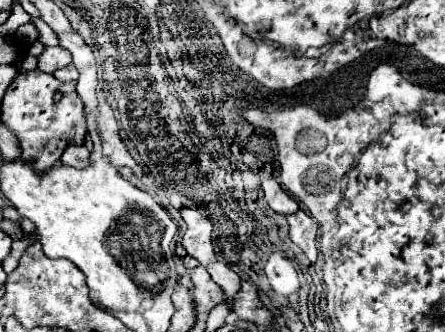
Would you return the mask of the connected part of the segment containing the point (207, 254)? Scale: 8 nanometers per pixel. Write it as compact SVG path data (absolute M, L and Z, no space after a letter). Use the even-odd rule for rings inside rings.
M189 207L181 209L181 217L187 223L187 229L181 237L181 245L201 265L207 265L207 261L211 263L215 259L215 251L211 245L211 229L213 229L211 221L203 217L199 211Z

